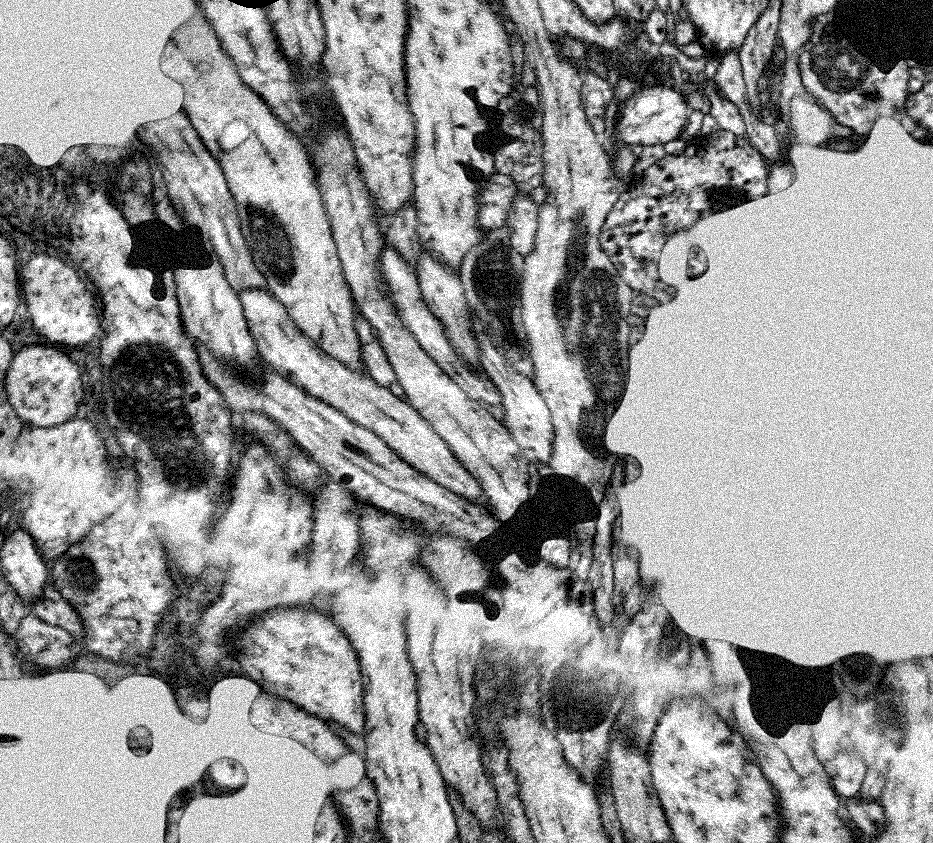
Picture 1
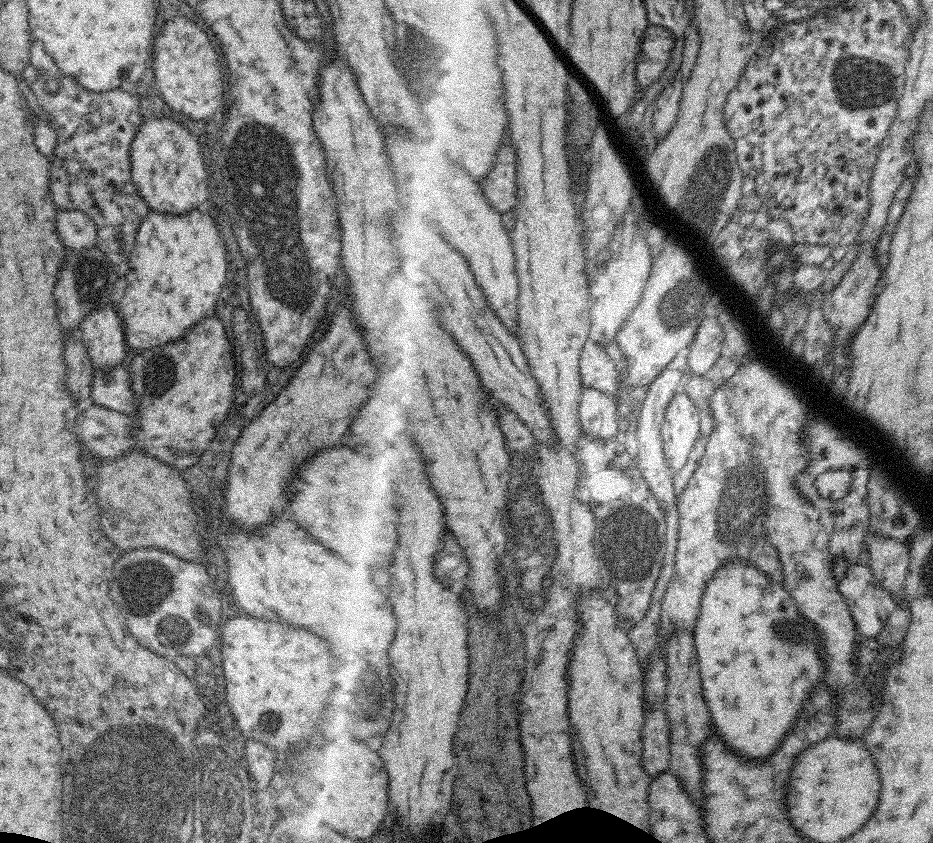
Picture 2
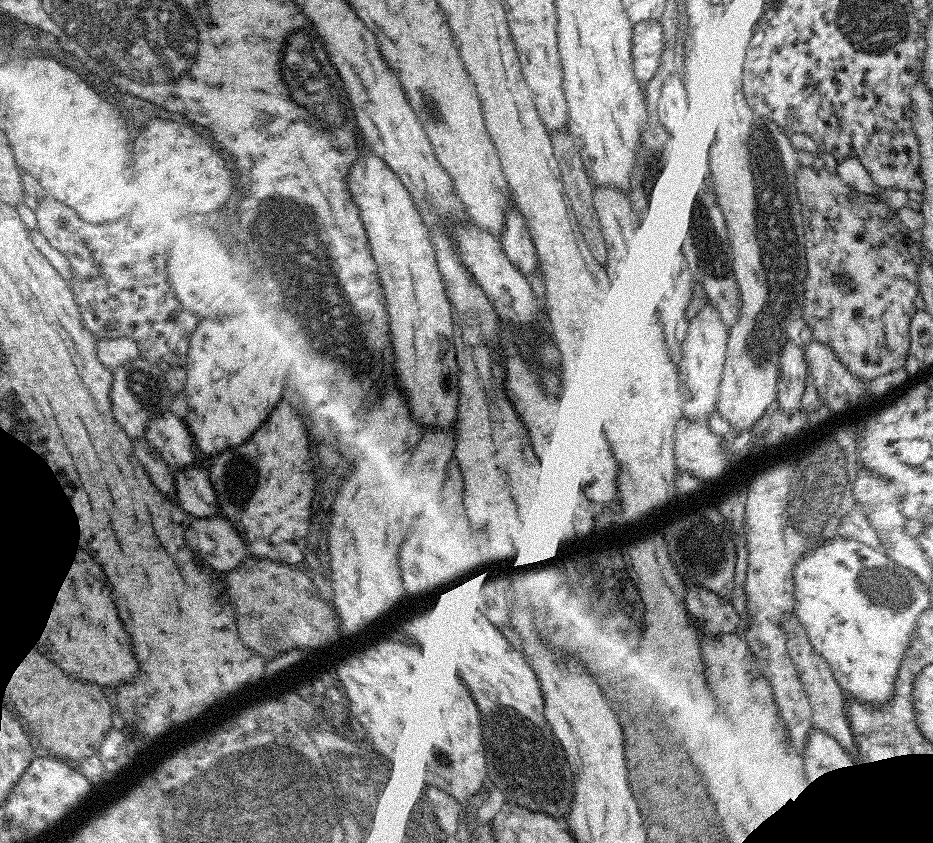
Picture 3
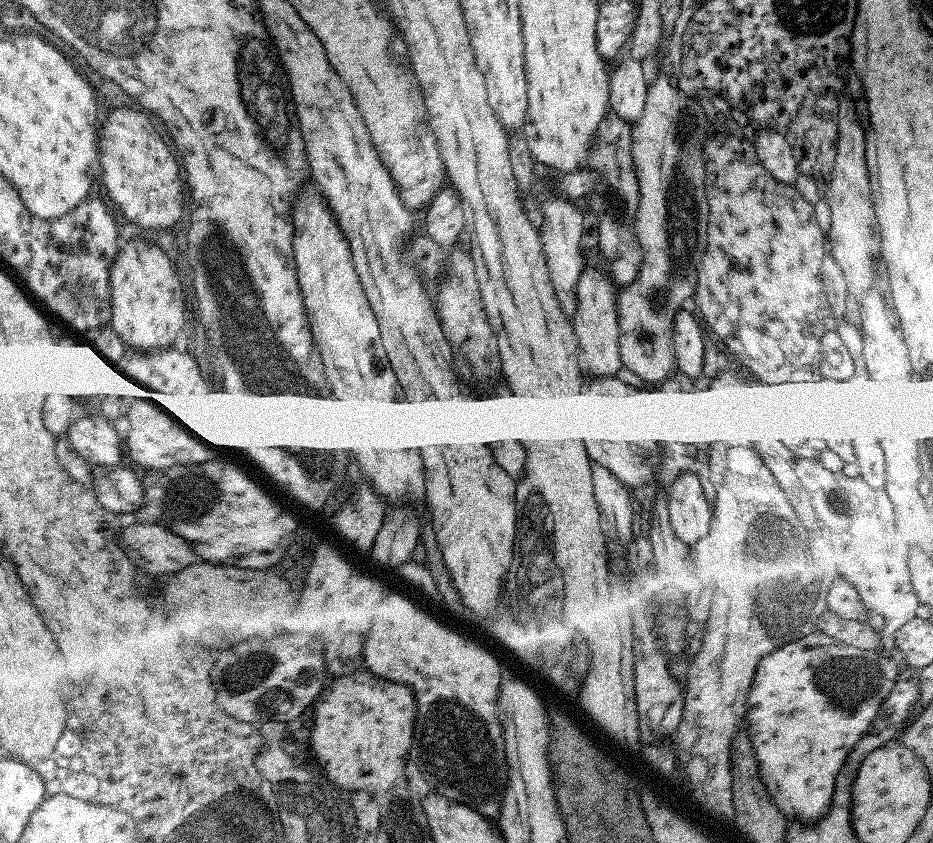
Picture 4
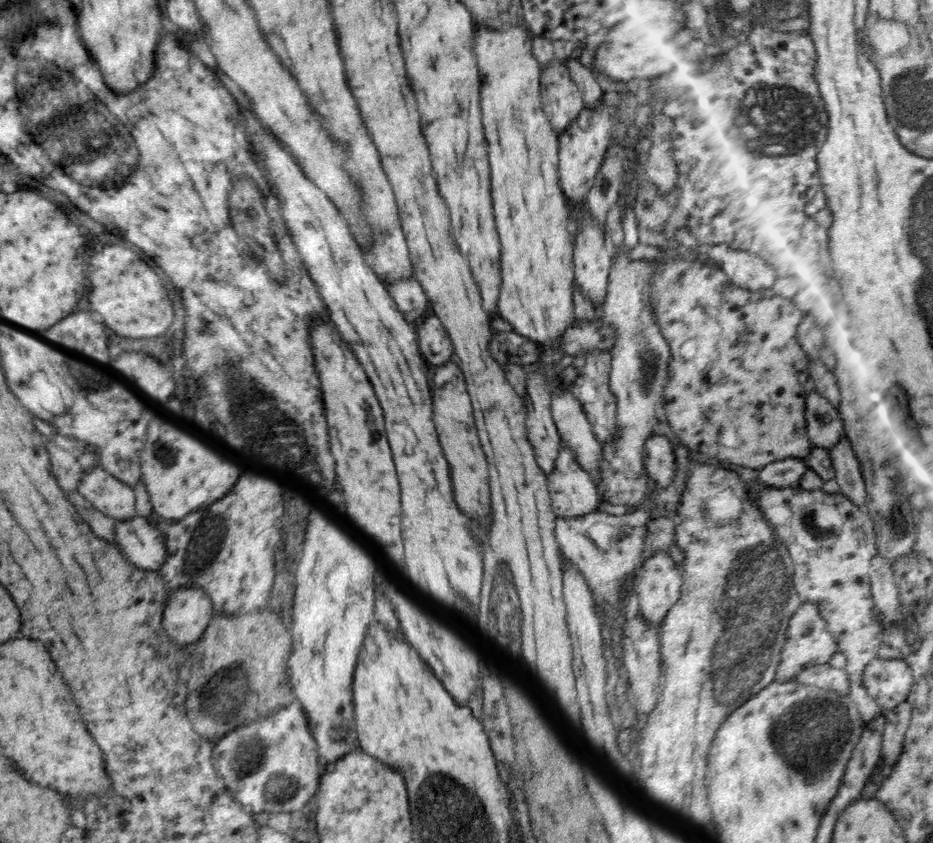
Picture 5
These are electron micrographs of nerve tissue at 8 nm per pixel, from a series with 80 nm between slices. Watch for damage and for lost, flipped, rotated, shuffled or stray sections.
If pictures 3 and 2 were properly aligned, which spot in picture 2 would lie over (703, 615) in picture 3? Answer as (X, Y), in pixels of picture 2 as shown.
(606, 610)

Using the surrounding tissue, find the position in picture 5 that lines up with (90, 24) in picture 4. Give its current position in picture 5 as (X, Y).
(81, 171)

